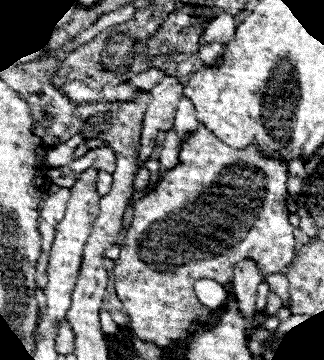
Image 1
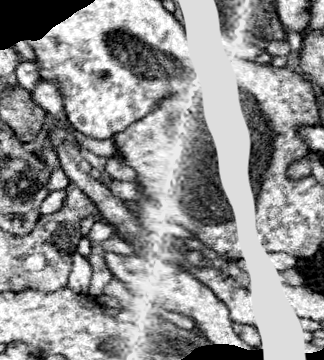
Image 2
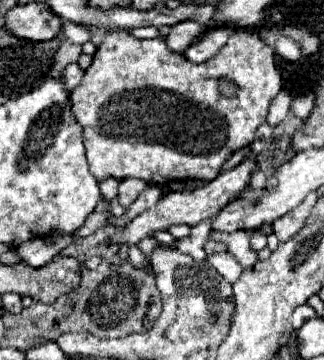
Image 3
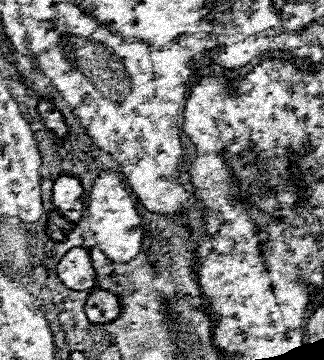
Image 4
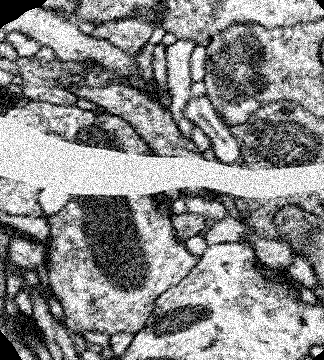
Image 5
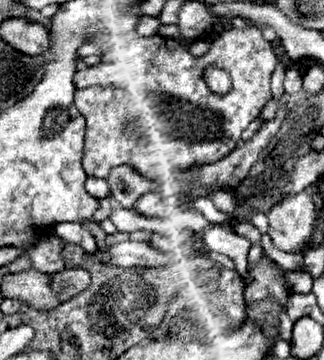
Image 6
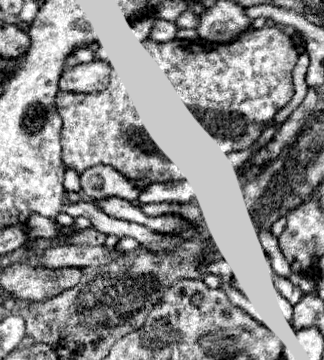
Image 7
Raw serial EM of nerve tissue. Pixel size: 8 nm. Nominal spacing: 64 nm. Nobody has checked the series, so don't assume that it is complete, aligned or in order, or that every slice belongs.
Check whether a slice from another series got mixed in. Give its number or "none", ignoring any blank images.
4

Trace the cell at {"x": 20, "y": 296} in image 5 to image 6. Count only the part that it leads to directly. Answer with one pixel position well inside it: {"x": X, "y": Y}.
{"x": 154, "y": 3}

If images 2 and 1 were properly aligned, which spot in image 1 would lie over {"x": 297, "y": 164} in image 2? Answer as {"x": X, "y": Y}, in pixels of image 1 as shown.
{"x": 214, "y": 285}

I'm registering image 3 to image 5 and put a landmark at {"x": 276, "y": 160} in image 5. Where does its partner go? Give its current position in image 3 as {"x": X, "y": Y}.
{"x": 106, "y": 280}

